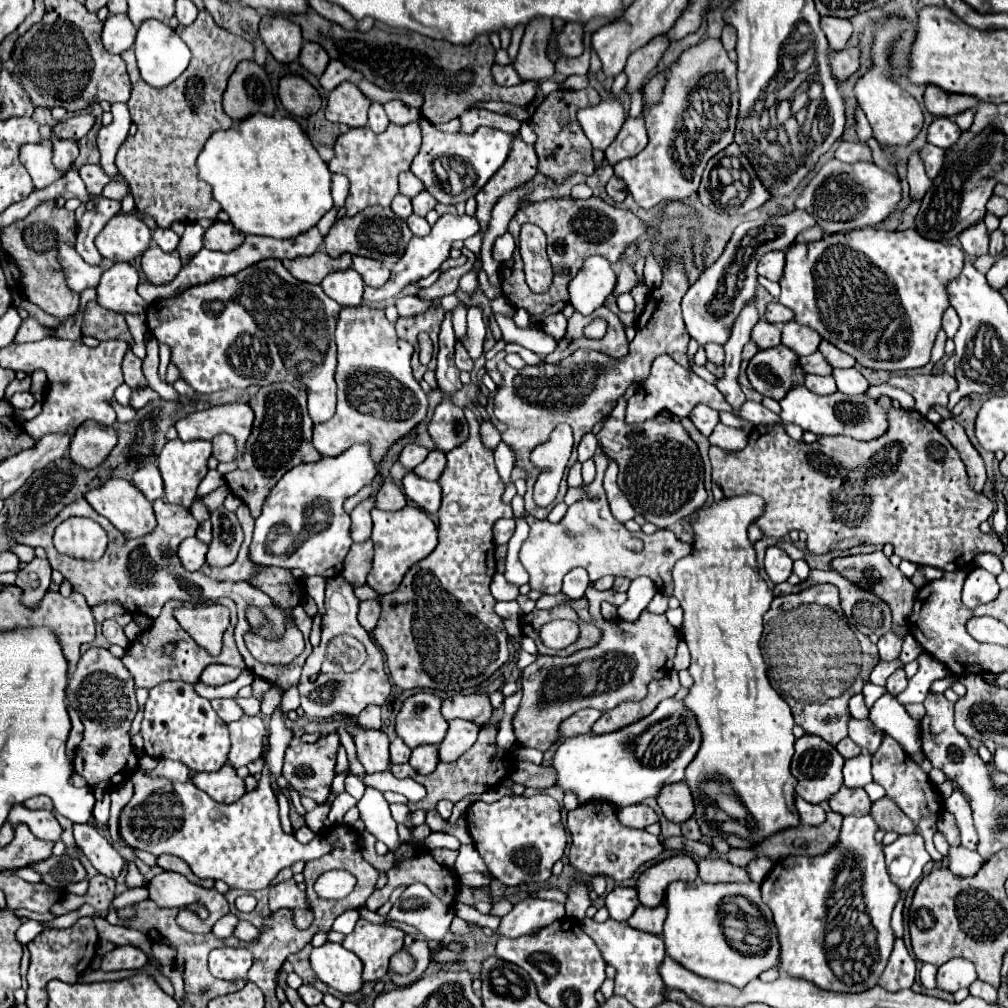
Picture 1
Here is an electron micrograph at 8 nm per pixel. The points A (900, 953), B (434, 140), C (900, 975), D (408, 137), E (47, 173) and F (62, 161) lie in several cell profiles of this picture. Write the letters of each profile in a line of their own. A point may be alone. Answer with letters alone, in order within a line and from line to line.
A C
B
D
E
F

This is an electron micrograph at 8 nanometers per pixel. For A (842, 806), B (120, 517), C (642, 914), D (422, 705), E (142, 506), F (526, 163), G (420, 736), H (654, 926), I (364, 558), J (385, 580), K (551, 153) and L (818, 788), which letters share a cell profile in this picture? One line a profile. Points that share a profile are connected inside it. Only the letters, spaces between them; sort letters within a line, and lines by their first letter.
A
B E
C H
D G
F
I
J
K
L

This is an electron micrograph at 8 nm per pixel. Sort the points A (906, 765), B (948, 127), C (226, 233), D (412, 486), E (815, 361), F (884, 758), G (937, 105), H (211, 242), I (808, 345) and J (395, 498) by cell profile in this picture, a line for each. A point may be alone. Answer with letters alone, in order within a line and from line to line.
A F
B
C H
D
E
G
I
J

